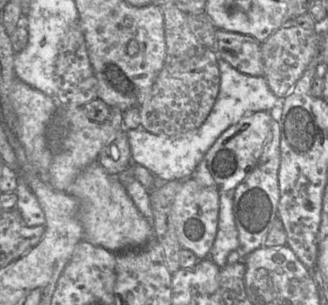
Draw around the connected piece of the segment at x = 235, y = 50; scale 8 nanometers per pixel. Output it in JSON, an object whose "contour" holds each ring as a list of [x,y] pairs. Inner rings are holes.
{"contour":[[[217,29],[211,49],[219,60],[228,62],[244,74],[264,75],[261,43],[251,36]]]}

